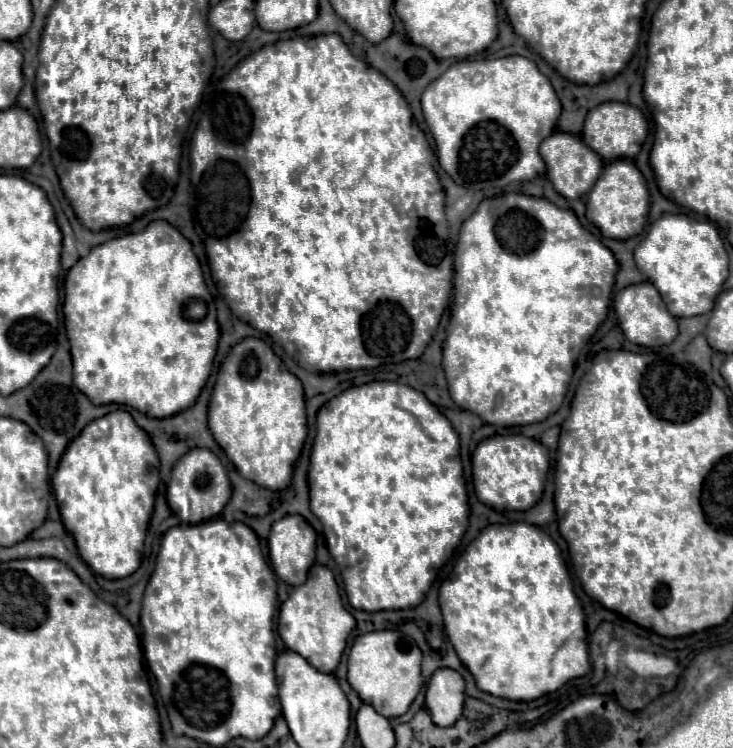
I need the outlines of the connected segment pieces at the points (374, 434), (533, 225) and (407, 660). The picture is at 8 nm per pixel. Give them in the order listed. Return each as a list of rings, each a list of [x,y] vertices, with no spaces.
[[[369,382],[363,386],[353,386],[353,388],[345,390],[343,394],[331,398],[325,406],[321,406],[321,410],[317,414],[317,434],[315,434],[315,442],[313,442],[313,450],[311,450],[307,482],[309,482],[311,512],[323,524],[327,548],[329,548],[331,556],[335,558],[337,566],[341,568],[349,604],[353,608],[359,608],[365,612],[401,610],[401,608],[419,606],[425,600],[425,594],[427,594],[437,570],[453,554],[453,550],[461,542],[461,538],[467,530],[467,524],[469,524],[469,504],[467,504],[467,492],[465,492],[465,482],[463,482],[457,432],[453,430],[451,422],[439,412],[439,408],[425,398],[423,392],[417,392],[411,386],[403,386],[397,382]]]
[[[503,194],[493,198],[485,198],[479,208],[463,222],[459,230],[459,240],[455,248],[455,262],[453,262],[453,306],[451,306],[451,318],[447,324],[447,338],[443,344],[443,370],[449,384],[449,394],[453,402],[469,412],[475,412],[485,418],[487,424],[493,426],[525,426],[533,422],[541,422],[555,414],[559,406],[563,404],[567,386],[573,376],[575,360],[583,348],[583,344],[595,334],[597,326],[607,316],[609,296],[615,284],[615,272],[617,272],[617,260],[615,256],[601,246],[587,230],[581,228],[577,216],[571,210],[561,210],[555,204],[551,204],[545,198],[533,198],[525,194]]]
[[[379,630],[367,632],[355,638],[349,660],[347,660],[347,680],[351,688],[359,694],[365,704],[371,704],[381,716],[393,718],[401,716],[409,710],[415,700],[423,676],[421,676],[421,650],[417,644],[395,630]]]

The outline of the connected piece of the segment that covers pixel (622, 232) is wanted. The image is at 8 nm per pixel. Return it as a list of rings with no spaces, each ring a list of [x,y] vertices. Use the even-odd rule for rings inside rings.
[[[629,160],[609,162],[605,166],[605,172],[601,174],[587,196],[587,212],[585,212],[587,220],[593,226],[597,226],[605,238],[627,240],[643,230],[647,212],[649,212],[649,192],[637,166]]]

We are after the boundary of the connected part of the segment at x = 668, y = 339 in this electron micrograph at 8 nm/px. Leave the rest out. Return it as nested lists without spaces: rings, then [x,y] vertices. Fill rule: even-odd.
[[[651,282],[631,284],[619,290],[613,298],[613,308],[625,338],[633,344],[647,346],[647,348],[665,346],[665,344],[671,344],[677,336],[677,318],[667,312],[661,296],[657,294],[657,288]]]

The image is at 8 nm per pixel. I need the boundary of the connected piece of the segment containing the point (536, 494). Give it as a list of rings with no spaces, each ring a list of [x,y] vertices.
[[[491,436],[477,444],[473,456],[473,484],[477,498],[495,510],[529,510],[543,494],[549,470],[547,448],[527,436]]]

